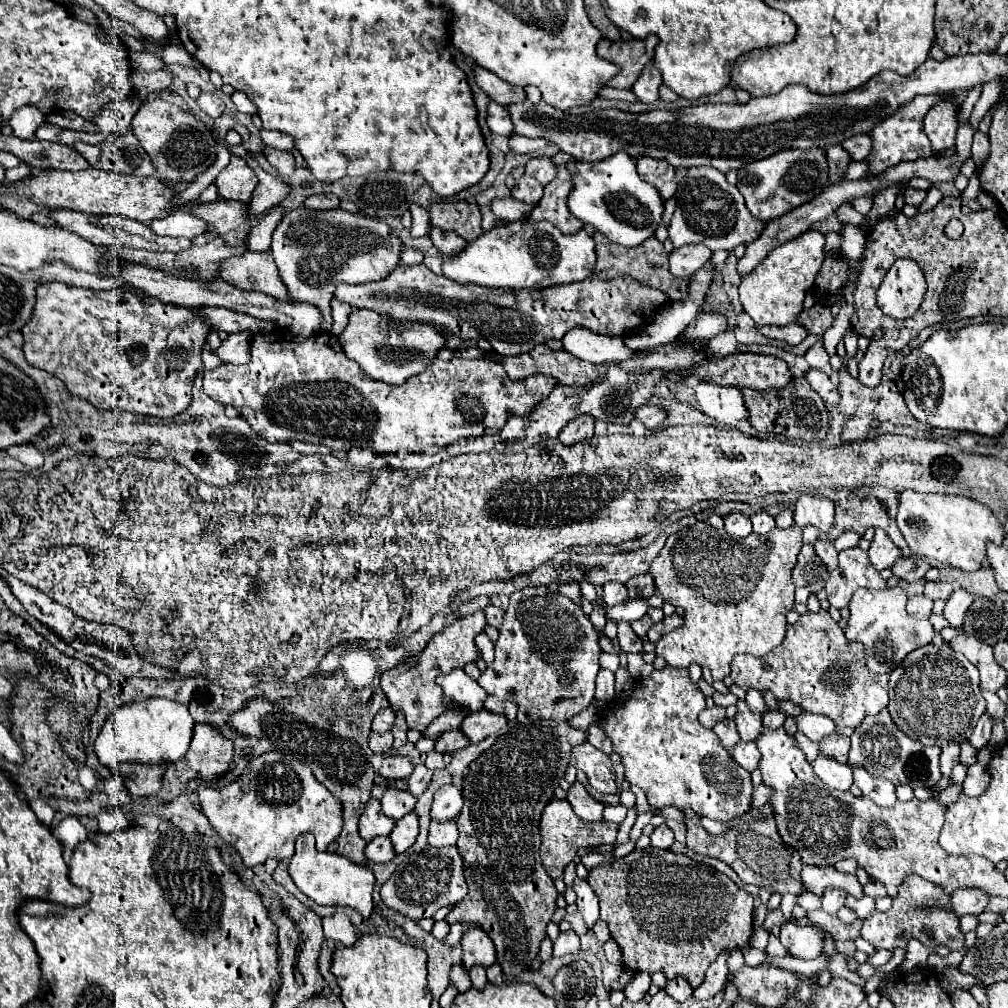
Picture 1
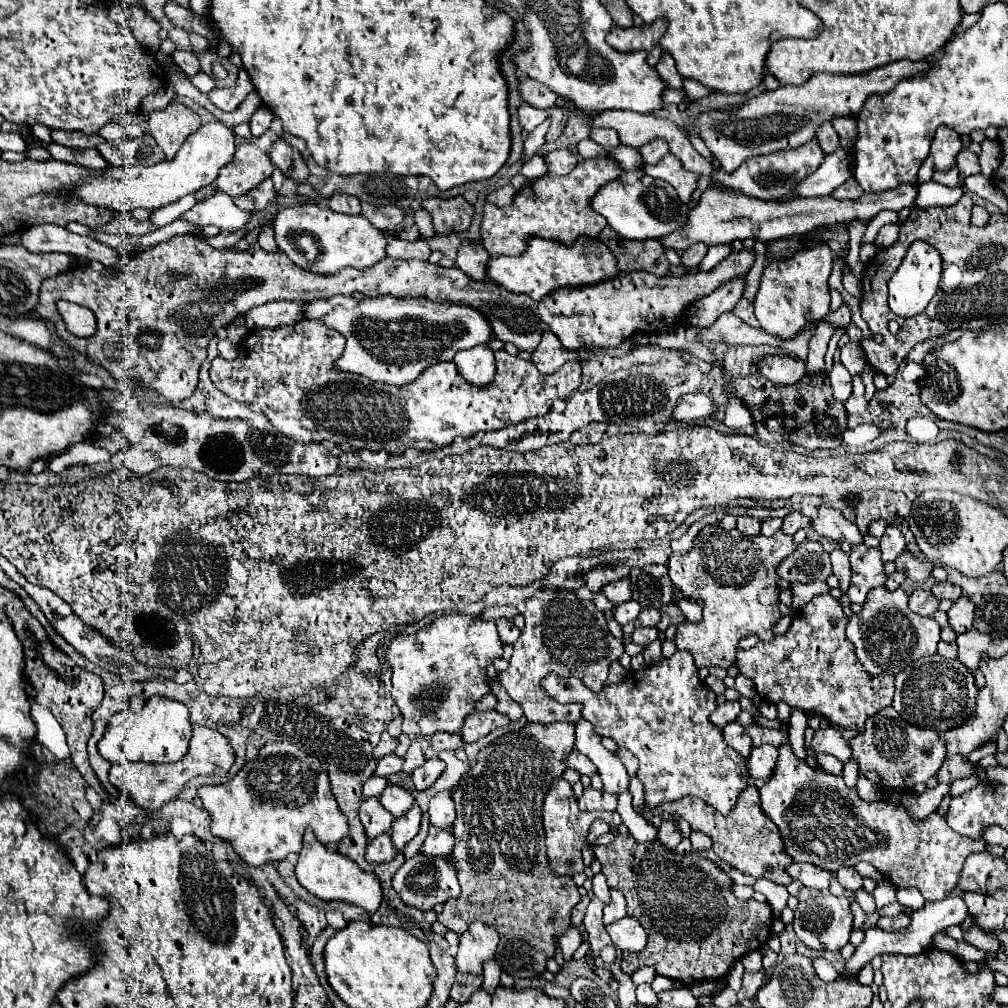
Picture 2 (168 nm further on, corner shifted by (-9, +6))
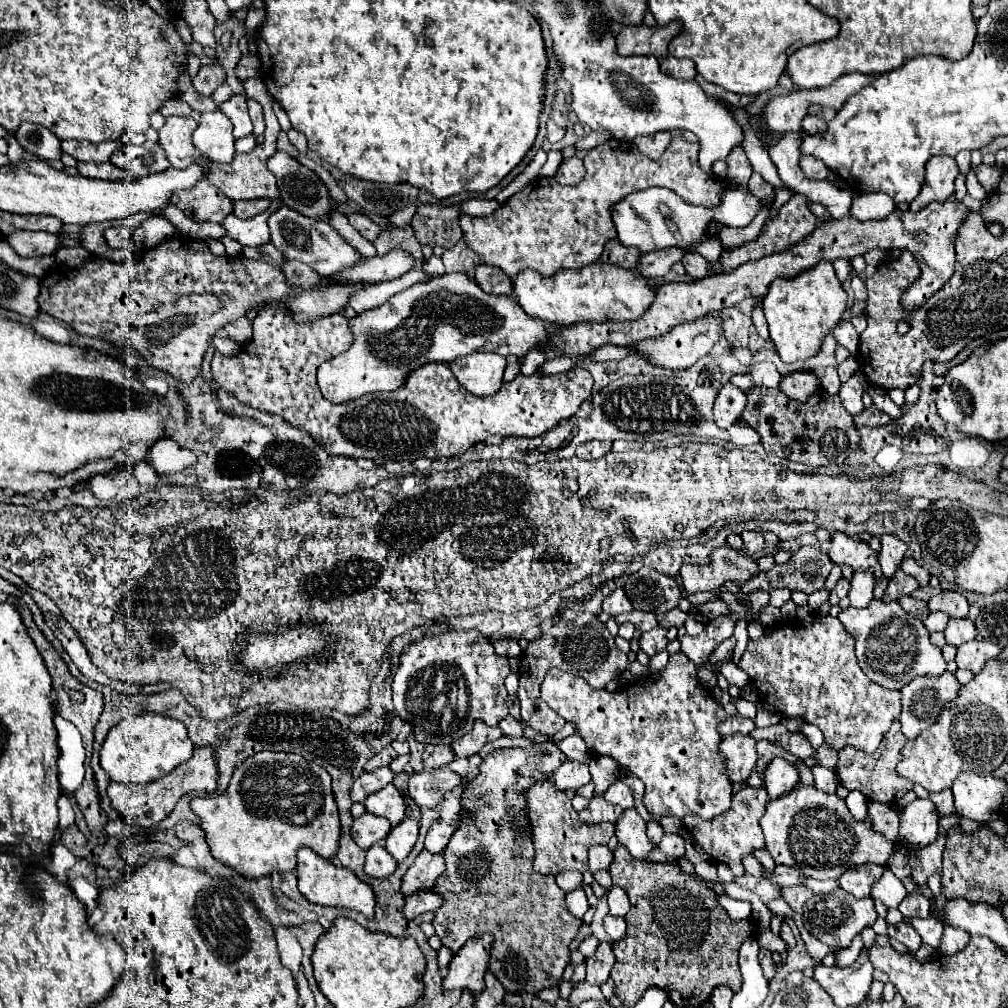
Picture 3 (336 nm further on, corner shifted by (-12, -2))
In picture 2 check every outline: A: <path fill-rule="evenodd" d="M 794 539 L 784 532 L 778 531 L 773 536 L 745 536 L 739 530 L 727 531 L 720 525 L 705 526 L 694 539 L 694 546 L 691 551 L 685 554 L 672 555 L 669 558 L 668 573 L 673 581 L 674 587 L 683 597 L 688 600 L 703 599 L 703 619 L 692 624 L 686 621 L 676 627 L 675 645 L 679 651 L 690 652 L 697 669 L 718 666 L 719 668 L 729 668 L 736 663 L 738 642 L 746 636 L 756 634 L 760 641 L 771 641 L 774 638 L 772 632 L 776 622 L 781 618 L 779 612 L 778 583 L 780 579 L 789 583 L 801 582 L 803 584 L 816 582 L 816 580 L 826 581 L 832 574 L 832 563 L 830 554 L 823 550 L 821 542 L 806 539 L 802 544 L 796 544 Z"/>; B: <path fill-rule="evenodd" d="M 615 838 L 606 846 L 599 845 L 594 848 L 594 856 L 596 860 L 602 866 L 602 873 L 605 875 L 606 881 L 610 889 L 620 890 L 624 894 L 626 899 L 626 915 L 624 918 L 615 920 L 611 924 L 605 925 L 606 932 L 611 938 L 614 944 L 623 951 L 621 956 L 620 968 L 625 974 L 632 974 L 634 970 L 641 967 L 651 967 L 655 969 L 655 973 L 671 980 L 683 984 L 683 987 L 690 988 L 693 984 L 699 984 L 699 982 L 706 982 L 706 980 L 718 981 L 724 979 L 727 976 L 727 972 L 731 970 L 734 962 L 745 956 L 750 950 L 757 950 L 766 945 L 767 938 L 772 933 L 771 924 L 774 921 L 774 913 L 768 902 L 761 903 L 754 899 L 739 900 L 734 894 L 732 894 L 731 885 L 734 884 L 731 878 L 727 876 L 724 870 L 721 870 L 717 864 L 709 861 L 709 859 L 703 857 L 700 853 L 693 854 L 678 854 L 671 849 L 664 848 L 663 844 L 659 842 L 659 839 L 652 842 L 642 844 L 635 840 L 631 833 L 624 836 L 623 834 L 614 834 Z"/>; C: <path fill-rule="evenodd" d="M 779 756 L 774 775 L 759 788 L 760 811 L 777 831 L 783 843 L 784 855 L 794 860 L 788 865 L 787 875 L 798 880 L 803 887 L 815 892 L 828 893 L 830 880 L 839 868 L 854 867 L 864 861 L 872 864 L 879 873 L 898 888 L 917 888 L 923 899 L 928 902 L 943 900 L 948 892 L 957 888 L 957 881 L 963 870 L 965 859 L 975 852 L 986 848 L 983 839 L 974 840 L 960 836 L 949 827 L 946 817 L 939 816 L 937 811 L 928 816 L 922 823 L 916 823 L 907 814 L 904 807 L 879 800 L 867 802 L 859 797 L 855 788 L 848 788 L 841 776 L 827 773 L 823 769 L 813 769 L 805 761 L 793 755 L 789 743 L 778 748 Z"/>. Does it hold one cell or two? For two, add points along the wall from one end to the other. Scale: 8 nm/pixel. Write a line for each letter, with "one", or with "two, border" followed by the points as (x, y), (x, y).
A: two, border (796, 544), (792, 552), (775, 566), (774, 571), (780, 578)
B: two, border (625, 915), (634, 917), (642, 925), (646, 933), (646, 943), (638, 952), (623, 951)
C: two, border (794, 862), (812, 863), (834, 873)

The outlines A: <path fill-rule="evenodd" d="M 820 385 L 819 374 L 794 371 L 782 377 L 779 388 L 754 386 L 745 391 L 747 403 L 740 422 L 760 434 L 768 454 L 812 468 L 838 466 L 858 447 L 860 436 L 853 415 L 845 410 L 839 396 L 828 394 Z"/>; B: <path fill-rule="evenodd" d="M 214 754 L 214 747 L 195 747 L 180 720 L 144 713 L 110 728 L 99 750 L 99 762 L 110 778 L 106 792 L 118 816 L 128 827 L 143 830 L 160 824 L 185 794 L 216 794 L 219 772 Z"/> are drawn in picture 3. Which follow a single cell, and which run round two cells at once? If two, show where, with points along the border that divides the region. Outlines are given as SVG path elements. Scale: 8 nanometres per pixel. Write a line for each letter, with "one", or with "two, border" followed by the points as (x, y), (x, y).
A: two, border (820, 386), (804, 400), (793, 399), (779, 389)
B: two, border (194, 746), (191, 755), (187, 759), (160, 777), (145, 783), (110, 781)

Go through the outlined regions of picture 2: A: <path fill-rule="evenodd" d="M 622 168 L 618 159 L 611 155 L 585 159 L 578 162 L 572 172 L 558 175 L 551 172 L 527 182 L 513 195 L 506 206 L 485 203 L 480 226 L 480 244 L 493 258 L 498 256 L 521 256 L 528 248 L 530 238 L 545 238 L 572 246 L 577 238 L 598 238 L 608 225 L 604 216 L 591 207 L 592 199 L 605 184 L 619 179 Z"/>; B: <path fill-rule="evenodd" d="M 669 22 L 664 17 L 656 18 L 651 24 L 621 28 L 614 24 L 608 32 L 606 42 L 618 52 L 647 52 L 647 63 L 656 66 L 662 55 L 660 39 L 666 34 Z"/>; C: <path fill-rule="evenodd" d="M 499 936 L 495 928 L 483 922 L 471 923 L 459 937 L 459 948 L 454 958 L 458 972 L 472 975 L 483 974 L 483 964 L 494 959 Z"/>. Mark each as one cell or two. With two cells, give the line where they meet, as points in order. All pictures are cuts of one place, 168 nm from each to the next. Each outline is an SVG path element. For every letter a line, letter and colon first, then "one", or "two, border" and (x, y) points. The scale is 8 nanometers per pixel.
A: one
B: one
C: one

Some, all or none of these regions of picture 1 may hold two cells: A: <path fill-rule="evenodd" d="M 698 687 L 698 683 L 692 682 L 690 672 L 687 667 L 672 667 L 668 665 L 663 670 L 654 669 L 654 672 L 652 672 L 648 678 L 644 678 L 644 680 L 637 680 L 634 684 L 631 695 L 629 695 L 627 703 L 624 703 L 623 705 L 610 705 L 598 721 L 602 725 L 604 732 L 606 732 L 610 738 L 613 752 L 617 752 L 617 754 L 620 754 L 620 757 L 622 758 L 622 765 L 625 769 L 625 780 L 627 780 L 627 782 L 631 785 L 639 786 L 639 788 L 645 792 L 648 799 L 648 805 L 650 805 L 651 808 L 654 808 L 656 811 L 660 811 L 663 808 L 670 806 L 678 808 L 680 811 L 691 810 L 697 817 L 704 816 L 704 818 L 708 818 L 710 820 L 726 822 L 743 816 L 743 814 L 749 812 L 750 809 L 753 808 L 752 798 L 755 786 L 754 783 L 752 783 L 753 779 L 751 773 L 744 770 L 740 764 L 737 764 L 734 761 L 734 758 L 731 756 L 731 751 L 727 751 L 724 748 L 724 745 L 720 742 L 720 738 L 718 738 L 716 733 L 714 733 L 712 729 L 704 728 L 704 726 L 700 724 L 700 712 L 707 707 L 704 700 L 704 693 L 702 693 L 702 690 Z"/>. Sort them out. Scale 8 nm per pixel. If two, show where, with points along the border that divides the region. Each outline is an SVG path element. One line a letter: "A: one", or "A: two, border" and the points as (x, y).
A: one

